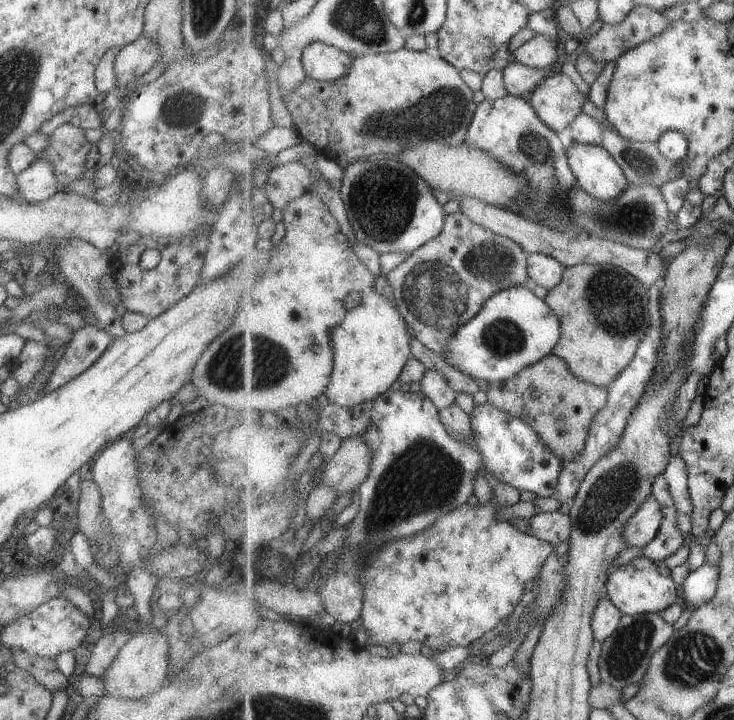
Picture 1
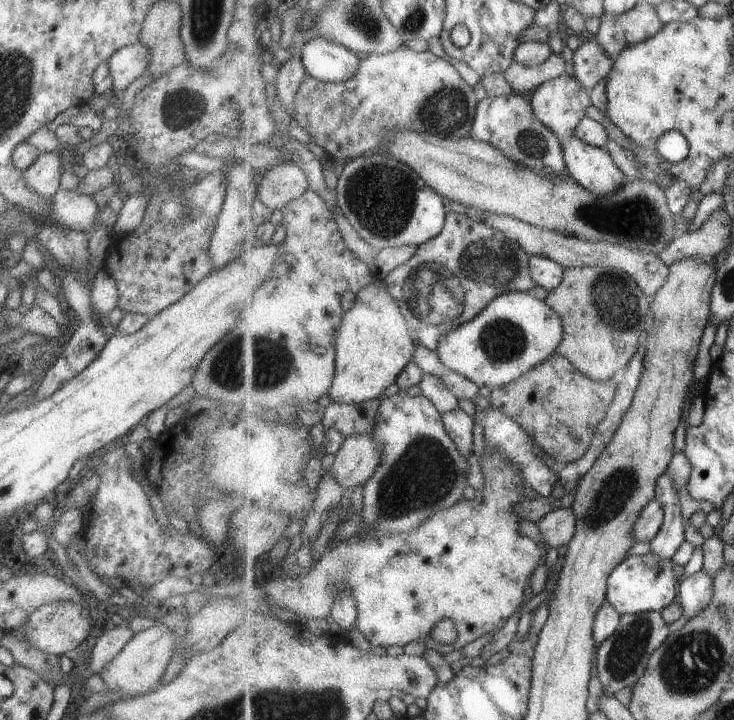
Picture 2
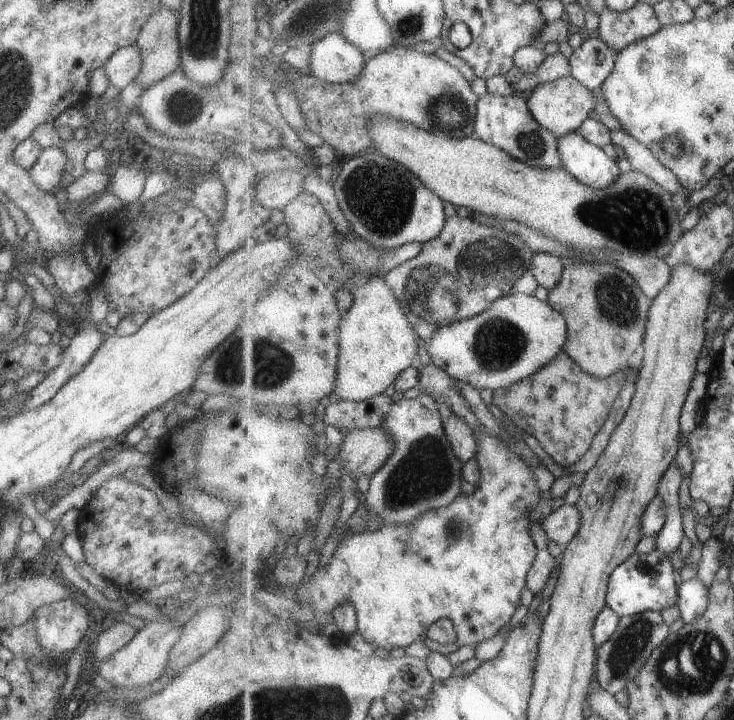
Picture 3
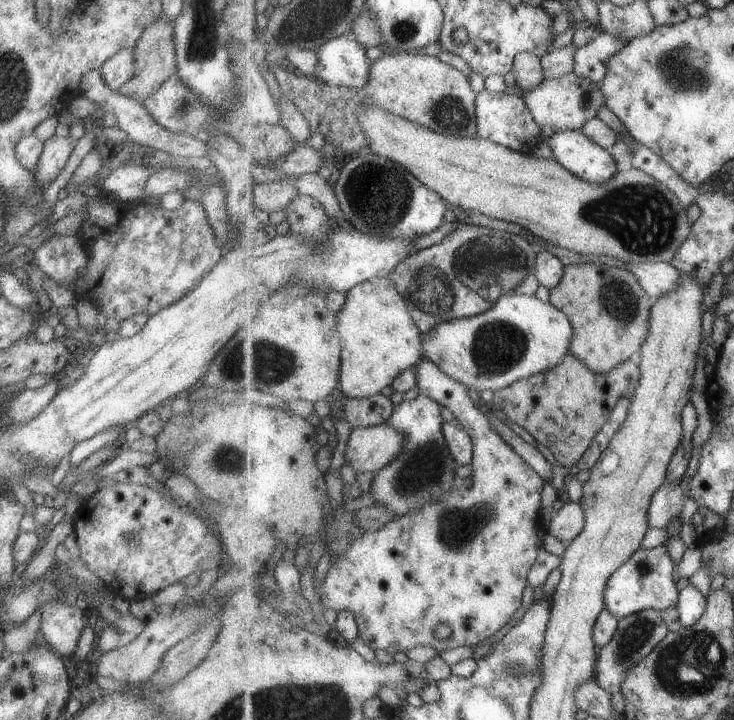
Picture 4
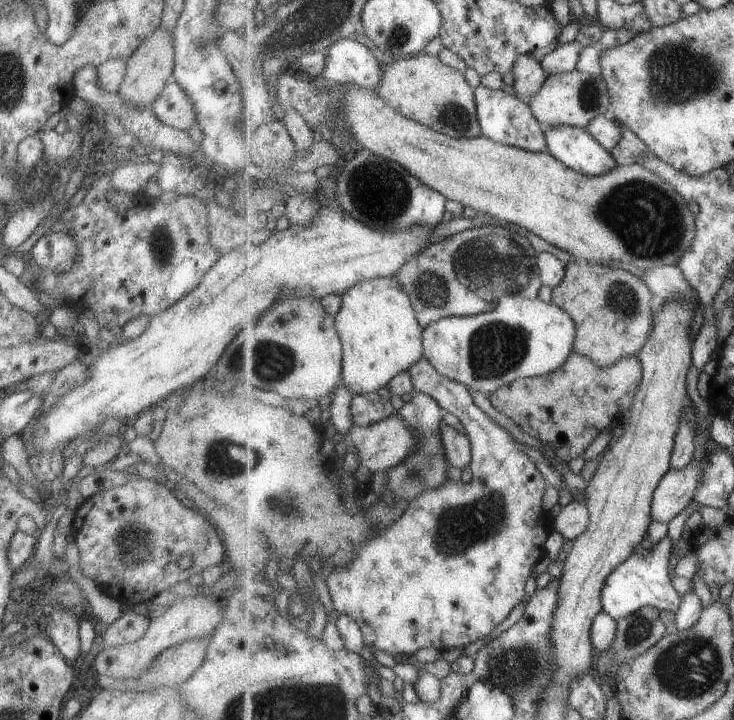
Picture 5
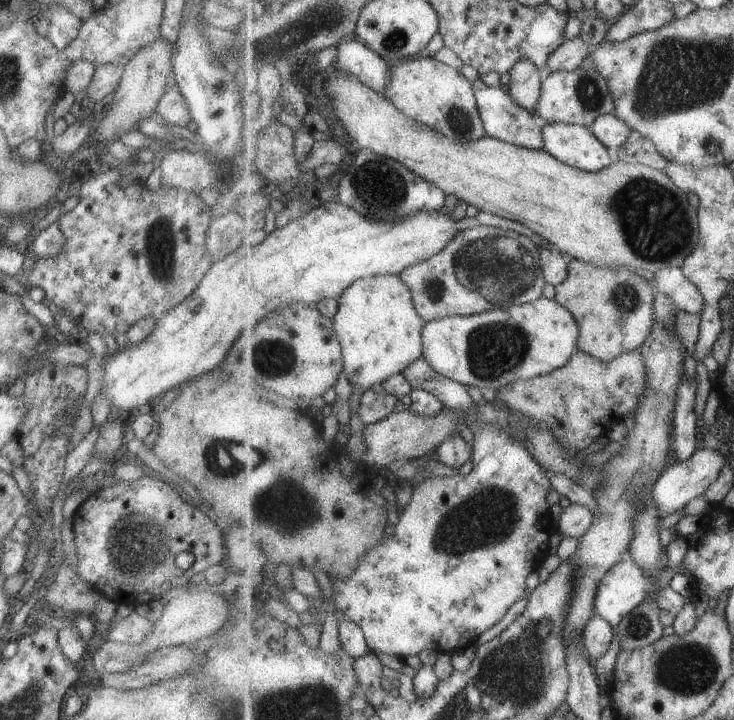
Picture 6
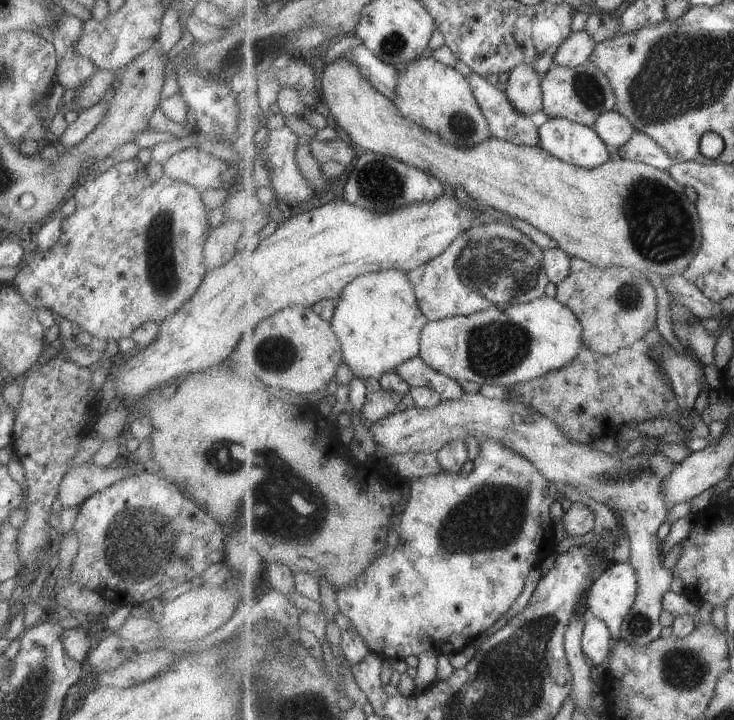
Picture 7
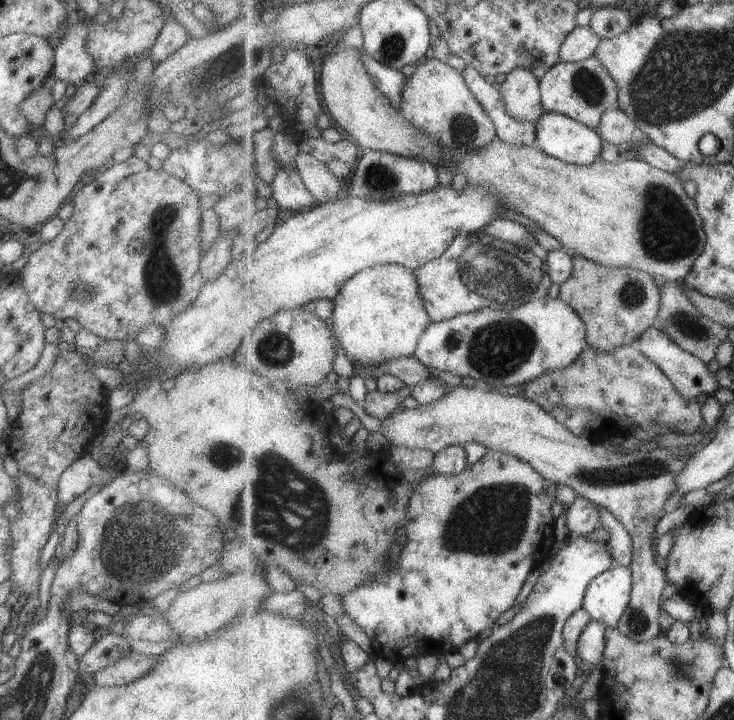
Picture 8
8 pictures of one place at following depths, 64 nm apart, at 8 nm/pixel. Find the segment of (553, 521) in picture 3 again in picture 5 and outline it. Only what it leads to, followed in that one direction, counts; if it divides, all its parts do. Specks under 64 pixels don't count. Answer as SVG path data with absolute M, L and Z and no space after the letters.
M573 499L561 508L560 513L552 520L553 530L559 532L564 539L574 541L589 528L591 514L586 503Z

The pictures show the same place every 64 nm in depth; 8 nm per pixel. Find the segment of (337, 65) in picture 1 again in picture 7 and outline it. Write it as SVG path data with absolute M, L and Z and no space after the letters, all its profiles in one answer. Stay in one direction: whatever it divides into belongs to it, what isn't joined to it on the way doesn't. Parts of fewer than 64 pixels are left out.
M364 44L351 48L344 55L356 68L359 68L359 71L368 78L372 86L375 86L391 100L395 99L398 79L401 74L399 67L384 62Z

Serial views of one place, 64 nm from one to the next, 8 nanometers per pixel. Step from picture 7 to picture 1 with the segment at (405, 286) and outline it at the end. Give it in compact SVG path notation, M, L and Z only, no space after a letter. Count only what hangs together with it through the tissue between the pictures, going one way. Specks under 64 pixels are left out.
M373 288L364 293L361 304L348 310L346 319L334 334L334 375L326 396L329 402L341 407L351 408L385 394L412 357L409 340L414 336L396 302L393 306Z

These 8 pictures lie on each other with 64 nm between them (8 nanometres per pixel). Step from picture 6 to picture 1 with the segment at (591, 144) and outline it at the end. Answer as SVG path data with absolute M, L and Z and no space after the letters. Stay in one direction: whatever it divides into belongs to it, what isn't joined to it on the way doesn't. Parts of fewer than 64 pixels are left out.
M572 142L568 147L571 170L577 178L577 185L583 188L585 192L589 192L591 196L599 200L615 200L619 196L623 196L623 192L629 188L630 182L625 176L625 172L613 155L602 145L579 144Z

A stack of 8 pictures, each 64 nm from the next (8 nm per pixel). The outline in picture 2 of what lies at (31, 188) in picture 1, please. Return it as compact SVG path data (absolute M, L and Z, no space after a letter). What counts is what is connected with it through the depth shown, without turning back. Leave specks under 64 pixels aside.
M57 151L40 152L33 164L21 171L23 182L37 196L52 196L59 189L61 158Z

